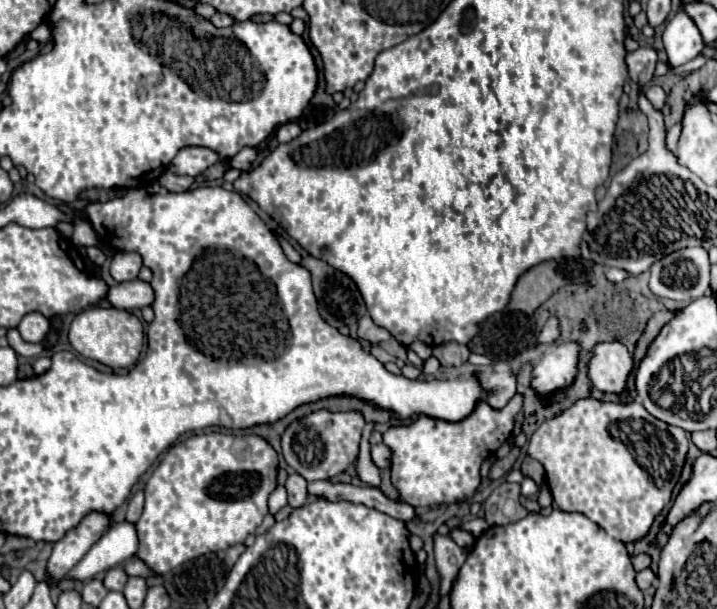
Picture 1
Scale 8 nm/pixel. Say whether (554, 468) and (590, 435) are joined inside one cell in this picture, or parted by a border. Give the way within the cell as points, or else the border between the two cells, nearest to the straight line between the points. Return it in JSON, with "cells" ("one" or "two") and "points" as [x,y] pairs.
{"cells":"one","points":[[556,461]]}

